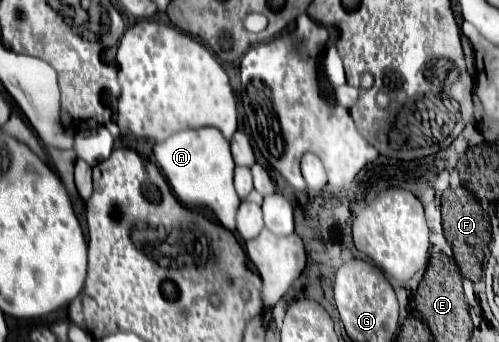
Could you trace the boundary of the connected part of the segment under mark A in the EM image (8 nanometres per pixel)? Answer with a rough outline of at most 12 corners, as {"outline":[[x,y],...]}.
{"outline":[[217,128],[177,132],[153,158],[181,204],[235,232],[239,196]]}

